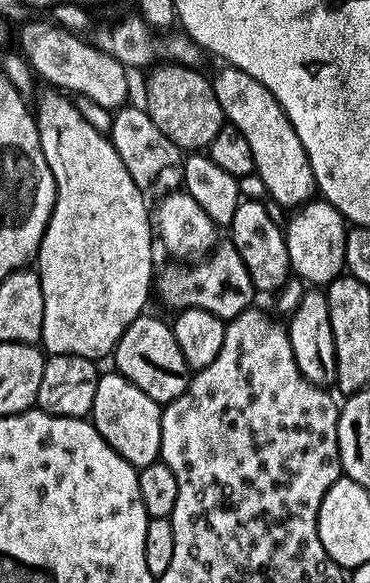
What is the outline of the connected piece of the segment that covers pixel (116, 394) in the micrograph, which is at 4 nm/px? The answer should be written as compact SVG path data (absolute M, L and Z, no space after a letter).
M116 371L103 372L96 383L96 399L92 403L89 416L96 431L130 465L141 467L150 465L160 457L160 419L163 406L148 399L136 383L121 377Z

